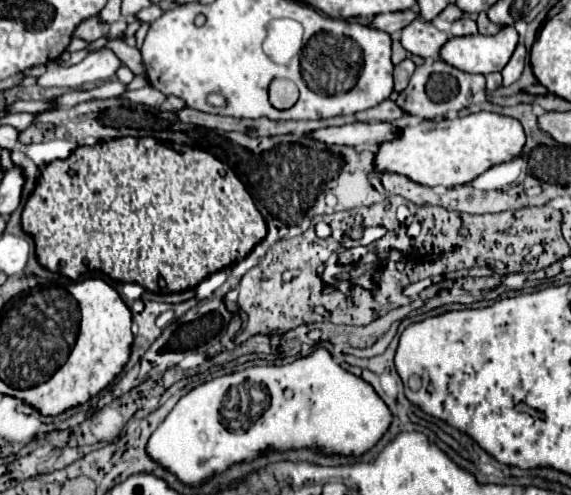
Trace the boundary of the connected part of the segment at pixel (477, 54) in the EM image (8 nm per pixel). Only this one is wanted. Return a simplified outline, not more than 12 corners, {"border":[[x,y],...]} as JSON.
{"border":[[517,31],[449,37],[439,57],[467,73],[501,71]]}

